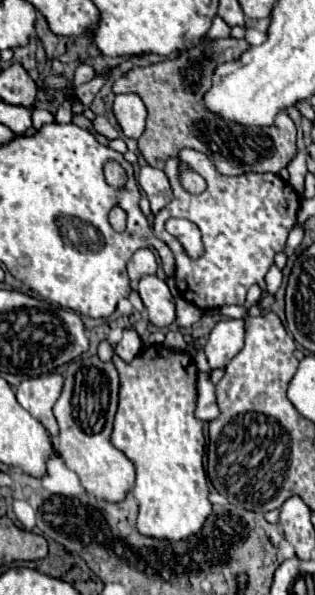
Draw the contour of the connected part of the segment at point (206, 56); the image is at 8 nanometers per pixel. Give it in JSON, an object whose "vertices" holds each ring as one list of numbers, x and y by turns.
{"vertices":[[208,39,196,43,196,47,184,51,178,59,170,57,148,67,134,67,126,75,114,81,118,91,136,93,148,109,146,131,138,139,140,155,150,167,162,169,168,157,176,157,184,147,196,149,212,159,222,175,244,175,244,173,278,173,296,155,296,127,286,113,276,117,272,129,252,129,232,125,232,121,220,121,214,113,204,109,200,97,212,83,212,69,220,63,234,61,248,49,244,39]]}

